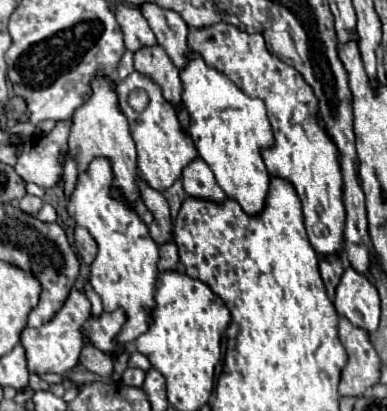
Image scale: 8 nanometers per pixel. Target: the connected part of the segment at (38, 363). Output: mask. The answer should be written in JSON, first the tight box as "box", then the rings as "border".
{"box":[20,287,90,375],"border":[[[74,287],[70,291],[66,303],[50,319],[50,323],[46,323],[46,325],[42,325],[38,329],[26,327],[22,331],[20,345],[22,345],[22,349],[26,353],[28,371],[36,373],[36,375],[44,375],[44,373],[66,373],[66,371],[74,369],[76,363],[78,363],[80,351],[82,351],[82,331],[80,329],[82,329],[84,321],[88,321],[88,317],[90,317],[90,301],[82,291],[78,291]]]}

